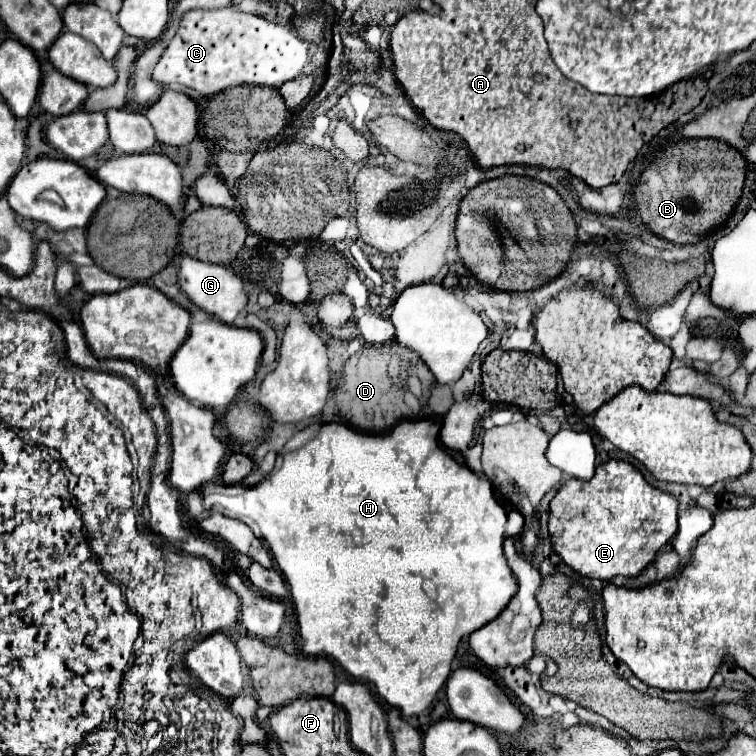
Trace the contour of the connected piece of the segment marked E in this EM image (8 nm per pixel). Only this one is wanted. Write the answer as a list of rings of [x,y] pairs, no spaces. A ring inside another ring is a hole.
[[[623,460],[597,466],[591,480],[567,480],[549,510],[553,550],[581,576],[597,580],[637,576],[677,532],[677,500],[649,486],[637,468]]]

